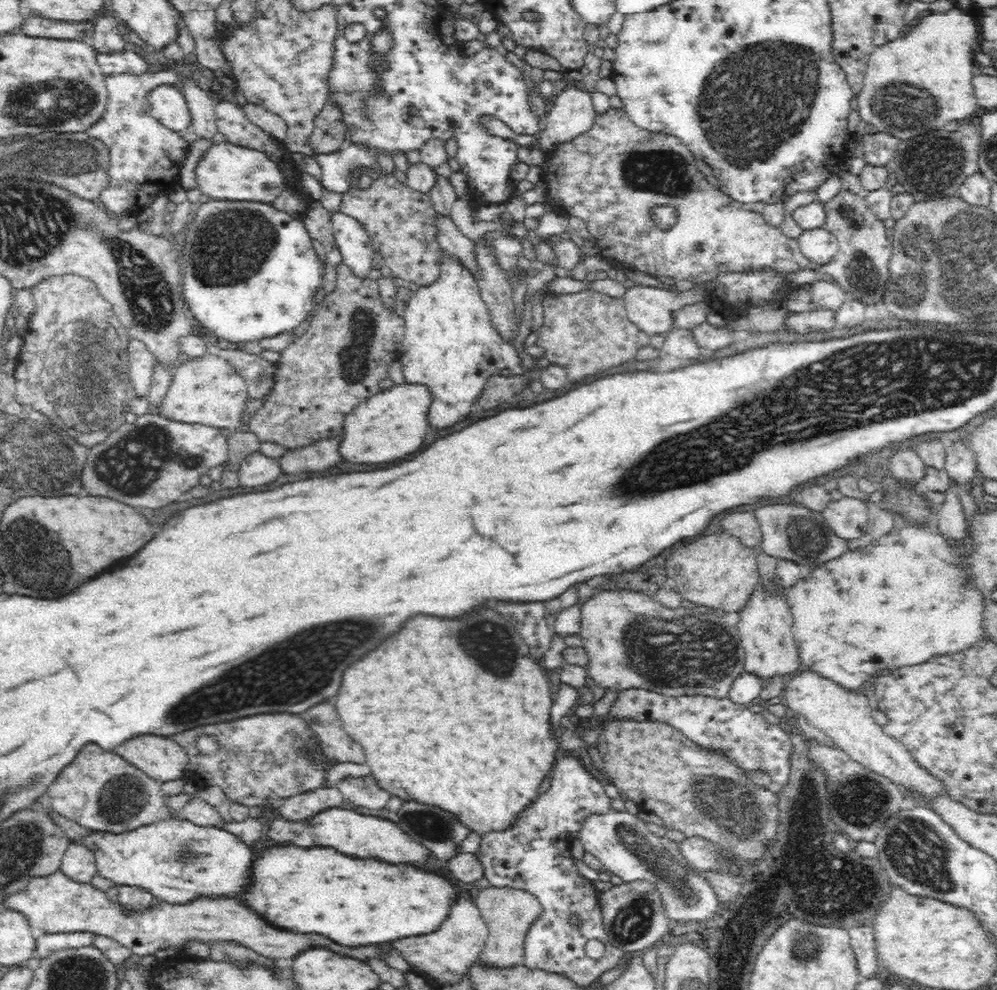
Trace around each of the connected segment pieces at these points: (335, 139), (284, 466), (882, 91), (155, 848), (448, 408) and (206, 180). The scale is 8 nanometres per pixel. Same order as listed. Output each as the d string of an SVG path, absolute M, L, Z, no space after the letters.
M329 98L328 104L315 118L315 127L311 136L311 145L317 152L328 154L336 152L346 142L348 127L344 122L343 110L337 100Z
M343 435L328 437L304 448L291 449L278 458L281 470L288 474L318 472L338 462L344 462L339 451Z
M952 8L944 13L932 11L929 15L918 17L898 39L877 46L870 55L863 87L857 96L861 120L876 126L879 133L906 140L942 129L952 120L973 116L979 104L971 82L978 73L974 53L979 50L981 34L977 18Z
M183 817L152 822L120 834L92 831L80 844L96 856L98 875L116 885L138 887L171 905L185 905L200 897L236 898L252 884L254 852L222 826L194 824Z
M442 251L438 280L430 286L422 286L412 293L411 297L403 315L405 333L401 340L398 360L402 363L406 382L425 384L430 389L433 396L429 410L431 426L446 428L468 416L470 406L476 402L486 386L487 379L497 375L502 369L508 368L512 370L512 375L518 376L528 372L524 369L521 356L516 352L514 345L496 330L489 308L482 300L475 275L462 265L460 259L450 257L448 253Z
M216 143L210 146L194 168L197 187L210 200L272 203L284 188L284 179L278 165L268 155L253 148L232 143Z

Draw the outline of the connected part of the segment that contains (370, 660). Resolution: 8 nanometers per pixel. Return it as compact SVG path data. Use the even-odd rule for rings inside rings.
M486 604L456 620L444 620L422 614L406 620L396 634L390 634L386 640L382 640L382 644L378 644L378 648L374 648L362 660L354 662L344 670L340 692L334 698L339 721L337 726L341 726L342 731L364 748L366 764L372 770L370 779L373 786L386 787L391 795L398 796L404 801L436 804L455 814L473 832L483 836L492 830L510 828L516 814L524 810L539 795L540 782L543 782L553 770L554 754L559 748L559 742L551 724L551 706L555 696L549 683L541 661L532 656L522 635L516 632L516 628L512 628L512 624L502 614L494 612Z

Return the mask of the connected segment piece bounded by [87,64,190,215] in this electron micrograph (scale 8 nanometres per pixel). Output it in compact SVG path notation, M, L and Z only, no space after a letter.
M168 65L157 72L142 74L115 74L105 77L108 102L104 114L87 130L99 138L110 149L110 184L101 192L98 200L112 213L136 214L149 206L150 200L162 190L174 191L178 187L178 176L189 155L190 143L172 129L157 123L148 114L148 93L162 85L177 85L181 82L182 66Z

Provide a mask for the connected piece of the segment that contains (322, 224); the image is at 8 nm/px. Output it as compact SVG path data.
M320 200L314 201L307 208L302 222L313 241L321 243L324 247L326 262L333 266L341 265L343 261L335 244L330 212L322 207Z

